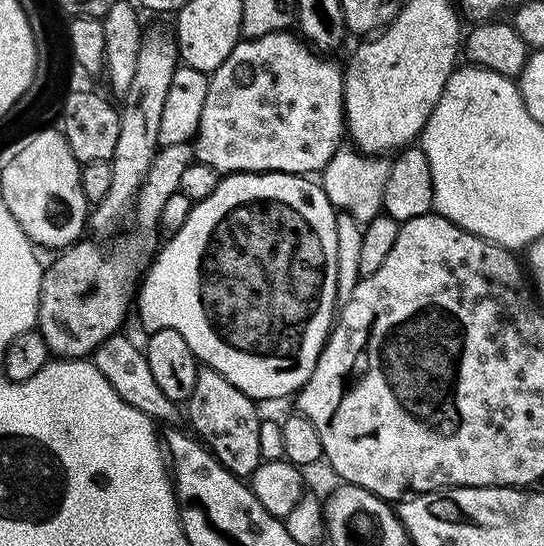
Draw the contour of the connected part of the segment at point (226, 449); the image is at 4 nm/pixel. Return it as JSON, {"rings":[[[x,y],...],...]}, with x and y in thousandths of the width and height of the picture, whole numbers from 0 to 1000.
{"rings":[[[369,668],[357,718],[342,738],[342,773],[355,780],[358,800],[382,819],[382,826],[404,844],[423,866],[449,879],[478,855],[482,844],[474,821],[474,784],[482,760],[471,753],[472,738],[445,720],[415,689]]]}

